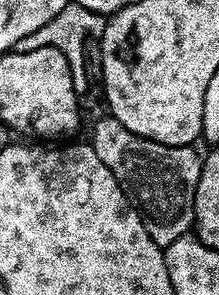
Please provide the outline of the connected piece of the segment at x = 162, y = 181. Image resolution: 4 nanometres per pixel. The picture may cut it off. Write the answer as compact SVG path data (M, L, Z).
M104 114L104 117L93 126L90 143L92 149L98 154L98 158L102 158L102 162L106 162L106 166L114 174L114 178L118 178L126 198L136 207L136 212L142 218L150 238L154 238L154 242L159 248L166 249L170 246L170 242L189 235L193 231L196 219L194 194L198 190L198 178L202 163L201 153L196 153L195 147L186 144L166 146L154 142L150 138L142 138L138 134L126 130L126 126L122 126L122 122L115 120L111 114Z

